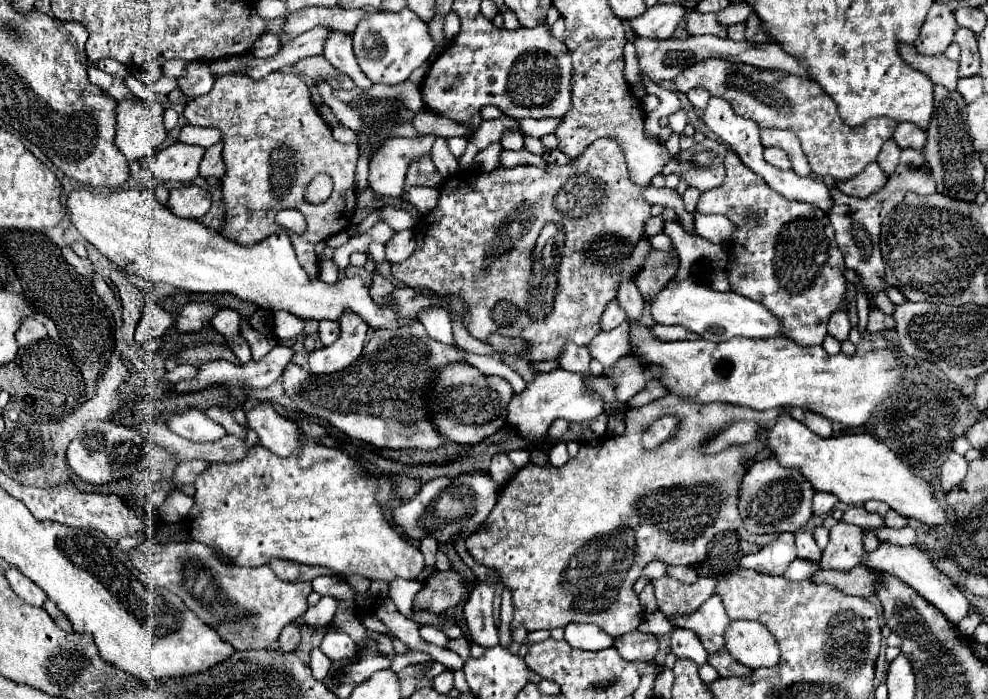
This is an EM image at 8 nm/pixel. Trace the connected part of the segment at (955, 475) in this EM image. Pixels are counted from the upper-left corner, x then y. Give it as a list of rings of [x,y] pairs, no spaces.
[[[950,453],[948,459],[942,465],[940,471],[940,481],[942,481],[942,489],[948,493],[954,485],[958,485],[964,477],[966,477],[966,469],[968,469],[968,461],[962,455]]]

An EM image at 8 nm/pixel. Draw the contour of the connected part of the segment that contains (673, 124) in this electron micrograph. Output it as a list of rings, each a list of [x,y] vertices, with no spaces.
[[[679,110],[669,117],[669,126],[675,133],[682,133],[688,123],[687,113],[684,110]]]

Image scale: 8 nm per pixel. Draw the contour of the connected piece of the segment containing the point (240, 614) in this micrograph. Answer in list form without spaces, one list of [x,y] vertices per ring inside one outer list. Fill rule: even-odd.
[[[170,541],[158,545],[150,555],[138,549],[128,553],[136,569],[144,571],[156,585],[176,593],[184,605],[208,623],[234,649],[270,647],[280,631],[306,613],[310,583],[288,583],[276,577],[268,565],[240,567],[212,555],[210,547],[196,541]]]

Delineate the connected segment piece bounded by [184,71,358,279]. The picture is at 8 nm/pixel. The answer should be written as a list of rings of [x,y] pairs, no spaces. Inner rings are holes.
[[[282,71],[270,73],[258,81],[250,79],[248,75],[224,75],[214,81],[214,87],[210,93],[200,95],[198,99],[192,99],[186,105],[184,117],[188,125],[218,127],[222,131],[222,145],[224,145],[222,159],[226,165],[226,173],[220,179],[222,205],[224,205],[224,227],[220,229],[220,233],[242,247],[252,247],[268,239],[272,233],[282,231],[282,227],[274,223],[274,215],[280,209],[298,209],[306,219],[306,231],[300,237],[290,237],[290,239],[292,239],[292,245],[296,249],[296,257],[302,269],[308,273],[310,279],[316,279],[318,257],[314,253],[314,245],[318,241],[326,241],[328,237],[344,231],[356,207],[354,169],[356,169],[356,159],[358,159],[358,145],[354,143],[344,145],[332,137],[332,129],[324,123],[324,119],[316,111],[308,93],[308,85],[304,81],[306,81],[304,77],[282,73]],[[316,173],[326,173],[334,181],[332,195],[322,205],[310,205],[302,199],[306,185]]]

